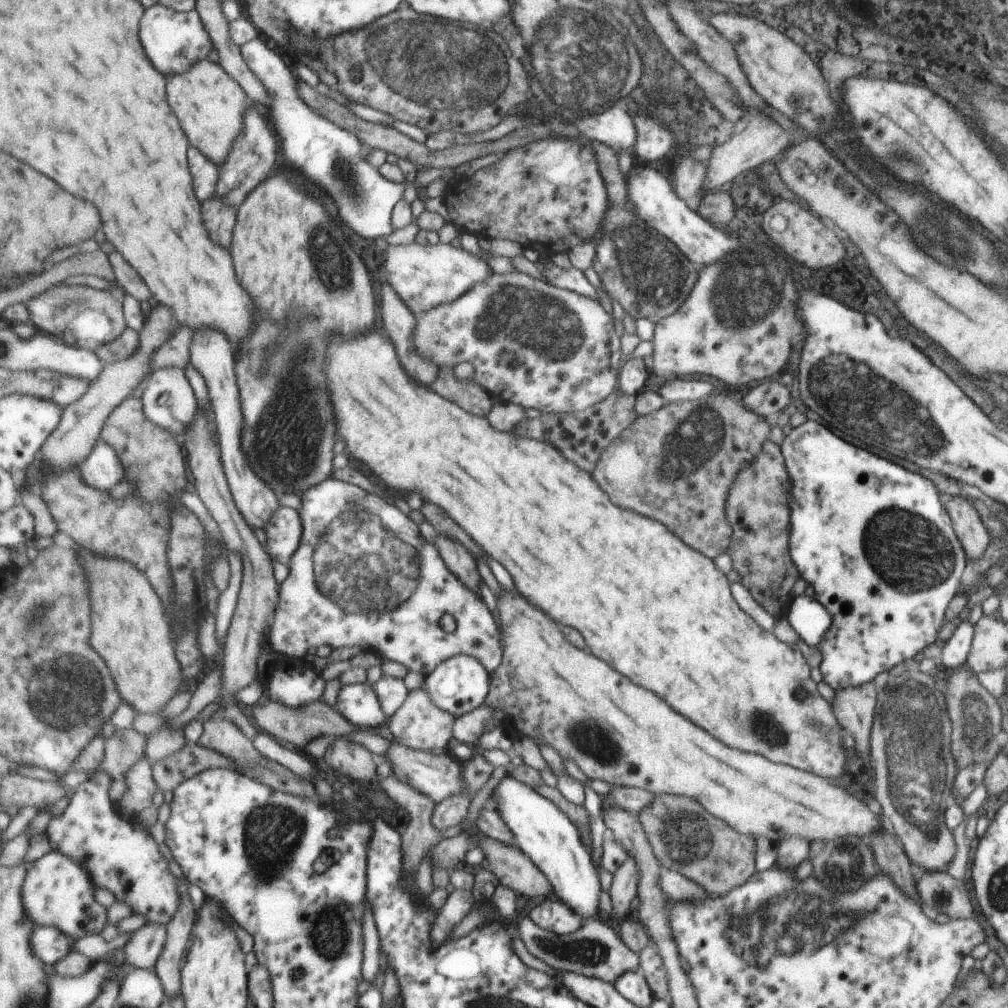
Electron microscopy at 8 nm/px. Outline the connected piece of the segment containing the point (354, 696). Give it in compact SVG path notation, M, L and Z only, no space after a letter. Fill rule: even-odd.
M365 683L342 685L336 708L359 729L371 731L383 722L384 711L380 708L379 698Z

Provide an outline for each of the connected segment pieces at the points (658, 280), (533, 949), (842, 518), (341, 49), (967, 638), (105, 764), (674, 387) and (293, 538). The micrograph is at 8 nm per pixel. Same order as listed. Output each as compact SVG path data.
M589 141L596 152L599 169L607 185L608 200L613 199L607 211L605 230L597 244L591 267L596 272L601 288L610 298L617 301L625 314L633 319L644 318L655 324L657 320L673 314L687 298L698 268L684 254L679 254L673 241L664 233L657 232L652 225L645 224L625 210L627 183L617 167L618 153L609 145Z
M519 917L515 919L517 930L519 930L519 938L523 944L535 958L539 958L541 962L545 962L547 966L560 972L575 972L587 977L593 977L612 983L616 978L625 972L637 972L638 955L631 952L618 937L614 930L609 928L607 924L595 918L587 918L584 923L571 934L558 935L551 931L541 930L535 926L529 917Z
M808 419L803 424L792 428L784 436L779 447L785 472L787 472L787 478L791 484L789 494L787 494L787 506L789 507L789 528L791 529L789 548L792 563L796 565L800 578L813 588L813 600L817 600L821 606L824 606L827 614L831 616L831 626L821 636L821 640L817 642L816 646L821 655L818 669L822 681L834 691L847 687L860 687L863 684L871 683L877 674L891 670L899 662L909 662L909 658L915 658L915 654L919 650L923 650L925 646L929 646L935 640L937 630L943 620L943 612L959 588L959 578L961 578L961 572L965 566L964 550L961 550L962 546L959 546L959 542L957 542L958 538L955 538L955 529L951 528L952 520L949 520L948 513L939 504L937 488L927 478L919 476L917 472L905 470L885 458L859 450L859 448L843 442L835 434L831 434L821 424Z
M405 3L368 27L319 44L319 56L328 62L328 70L338 78L338 90L357 104L418 126L427 135L434 132L476 133L493 128L504 116L513 116L521 102L530 100L529 96L533 98L533 76L527 74L521 59L517 59L517 52L509 48L509 39L516 29L510 15L497 20L492 28L481 28L419 15Z
M967 619L959 623L954 629L951 637L943 644L940 650L941 672L955 670L966 662L973 638L973 626Z
M133 728L116 729L105 740L104 758L98 772L105 772L114 780L125 778L137 762L146 758L147 738L149 735Z
M673 378L665 380L659 386L657 394L665 403L689 401L702 402L712 393L713 386L707 380L685 380L685 378Z
M280 505L279 510L275 511L271 522L264 530L266 535L266 551L276 561L289 566L292 556L297 552L301 539L303 538L303 520L296 508Z

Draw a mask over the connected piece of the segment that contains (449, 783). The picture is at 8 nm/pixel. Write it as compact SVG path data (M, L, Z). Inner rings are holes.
M395 740L389 742L389 746L385 754L381 757L389 762L391 766L391 775L397 781L407 783L413 790L421 792L423 796L427 796L434 803L448 796L455 796L463 792L463 777L461 776L461 768L454 761L448 752L432 752L427 749L411 749L399 745Z

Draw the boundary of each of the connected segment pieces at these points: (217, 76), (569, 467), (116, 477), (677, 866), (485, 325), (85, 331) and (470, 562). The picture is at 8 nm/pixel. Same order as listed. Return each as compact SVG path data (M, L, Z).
M210 58L194 64L183 74L169 76L169 104L177 112L189 140L219 168L233 154L237 140L245 134L245 116L252 107L245 89L220 65Z
M379 327L375 328L379 334L363 332L361 336L357 336L357 340L347 340L335 334L329 338L327 346L329 364L325 364L325 374L329 376L329 394L333 396L333 408L337 412L337 432L347 442L347 452L353 456L353 460L367 466L379 480L385 482L387 488L407 494L415 492L423 502L439 506L453 522L457 522L471 536L475 544L479 544L495 562L499 562L509 572L515 590L525 597L529 604L537 604L541 612L549 612L549 616L553 616L557 624L565 624L579 630L593 656L601 656L601 660L607 662L611 668L617 668L617 672L629 676L632 683L635 680L635 684L649 688L651 692L657 692L661 700L666 701L677 713L688 718L694 725L705 729L709 736L716 737L721 744L755 753L774 763L816 773L817 776L825 776L826 779L834 781L841 780L841 776L849 772L849 752L845 752L847 732L837 720L833 704L829 704L829 700L821 696L821 688L817 688L817 680L813 680L813 664L809 664L809 656L805 656L805 652L801 654L795 644L785 644L777 640L773 634L767 634L767 631L761 632L761 628L747 614L739 610L739 606L729 594L729 584L725 576L715 570L710 558L705 558L696 549L691 550L680 537L670 529L666 529L660 521L655 522L652 518L649 520L650 517L611 504L607 500L607 493L592 479L592 475L583 472L572 461L565 460L564 455L553 448L553 445L529 437L513 436L513 433L509 434L510 431L497 432L489 426L486 417L477 418L473 414L467 414L451 400L445 400L439 394L431 392L429 388L413 382L399 366L392 341L380 331Z
M100 439L87 460L81 464L79 471L85 484L97 490L111 490L125 480L125 466L117 452Z
M657 794L653 796L651 804L636 815L661 869L679 872L681 876L701 886L708 896L725 896L732 888L739 887L755 874L755 838L738 833L725 821L707 812L696 800L675 794Z
M515 271L509 274L497 274L492 272L483 283L477 283L471 290L461 295L459 299L453 300L449 304L439 304L427 312L418 313L415 316L415 328L411 334L411 342L415 346L415 352L427 360L431 360L438 368L454 368L461 361L471 364L473 370L473 380L494 400L507 401L521 408L535 408L544 413L577 413L592 407L605 398L613 395L620 387L620 372L623 370L627 355L621 352L621 344L625 344L622 327L617 320L613 318L613 312L601 304L601 300L591 300L587 296L581 296L577 292L554 287L548 282L533 278L525 273Z
M57 284L26 302L31 321L41 332L54 335L74 347L97 350L119 338L127 330L121 296L114 291L99 290L87 285Z
M436 534L433 544L440 550L448 568L464 581L464 585L467 585L471 592L476 592L480 577L475 567L474 558L469 552L459 542L445 538L443 534L441 536Z

